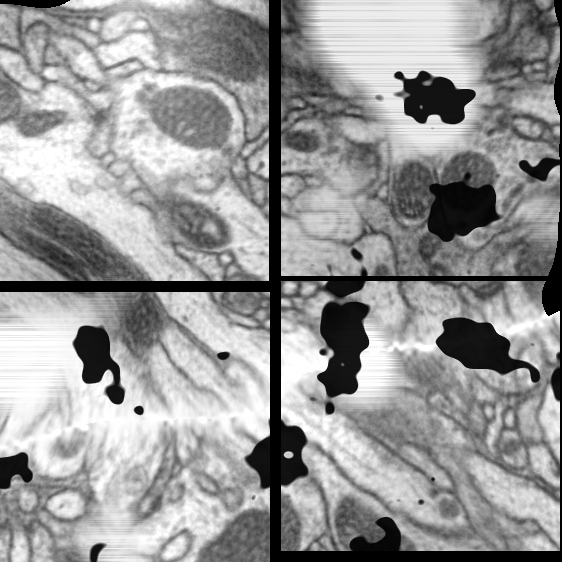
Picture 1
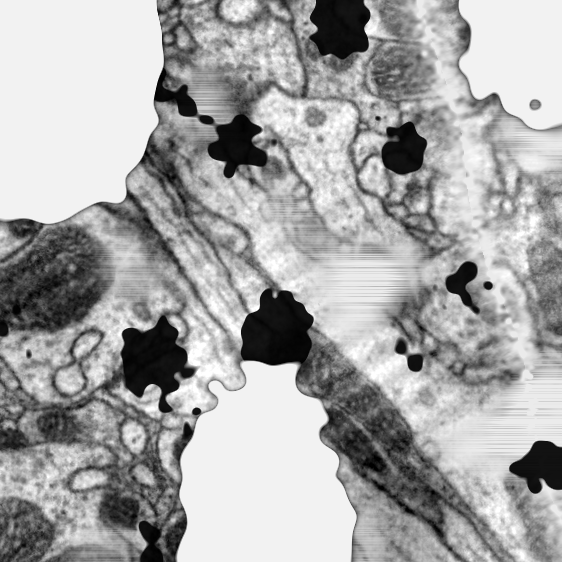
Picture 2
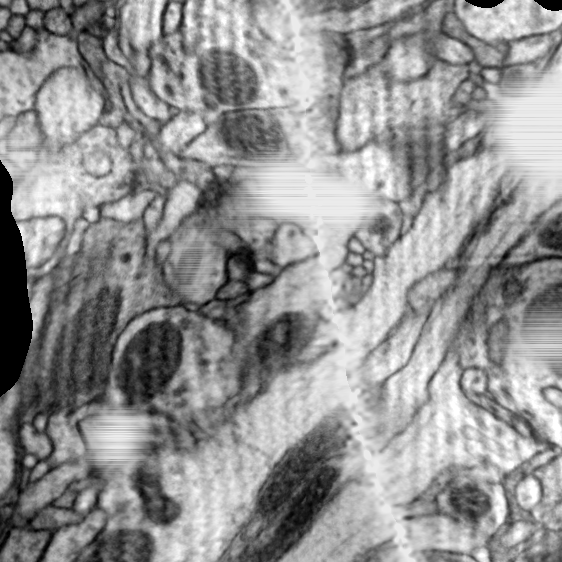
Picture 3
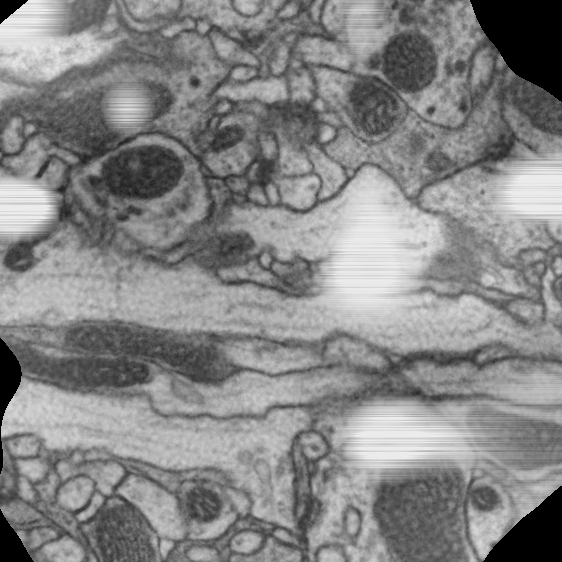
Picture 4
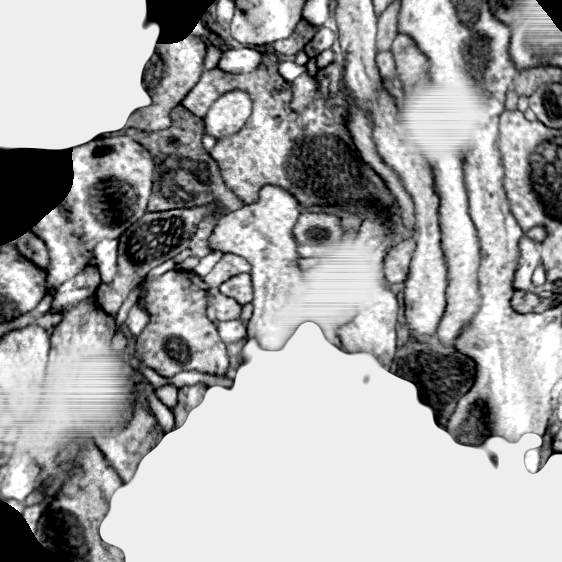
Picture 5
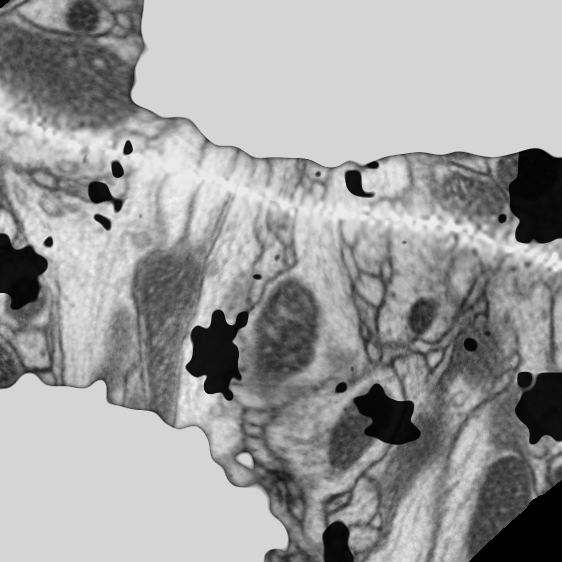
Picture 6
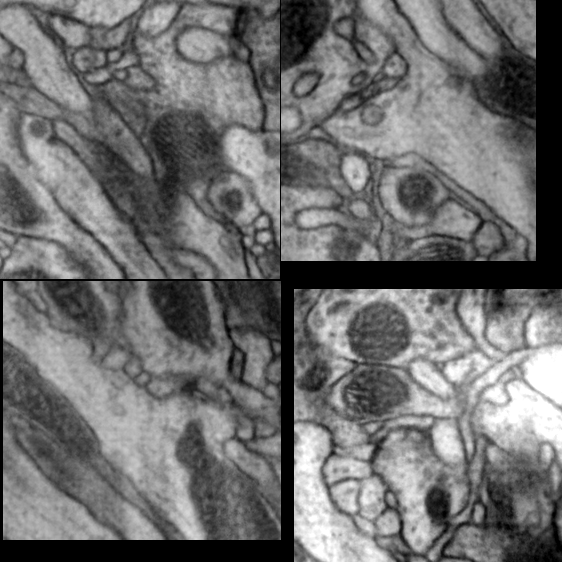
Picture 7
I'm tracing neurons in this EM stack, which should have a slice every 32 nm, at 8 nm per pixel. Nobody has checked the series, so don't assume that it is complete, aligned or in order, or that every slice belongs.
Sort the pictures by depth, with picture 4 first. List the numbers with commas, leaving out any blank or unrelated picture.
4, 3, 2, 1, 7, 6, 5

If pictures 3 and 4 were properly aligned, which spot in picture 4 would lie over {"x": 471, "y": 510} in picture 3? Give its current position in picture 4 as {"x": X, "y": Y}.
{"x": 195, "y": 511}

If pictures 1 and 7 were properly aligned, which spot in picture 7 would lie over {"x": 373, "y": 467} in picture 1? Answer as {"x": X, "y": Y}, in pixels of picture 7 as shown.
{"x": 78, "y": 192}

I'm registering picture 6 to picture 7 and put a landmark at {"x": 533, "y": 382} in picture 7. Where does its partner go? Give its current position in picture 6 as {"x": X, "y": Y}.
{"x": 557, "y": 305}

